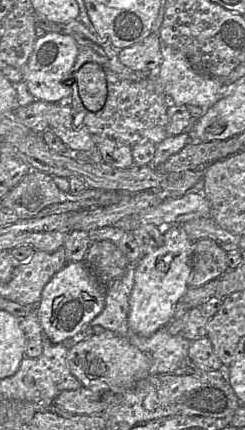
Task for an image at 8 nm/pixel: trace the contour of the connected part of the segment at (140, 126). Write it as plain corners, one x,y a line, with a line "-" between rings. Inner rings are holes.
80,46
76,62
72,67
74,80
75,72
88,62
98,63
103,68
107,80
107,98
99,111
91,112
85,108
79,97
77,83
71,81
71,97
64,98
58,103
71,106
74,126
82,125
93,136
109,137
130,146
147,141
158,144
169,136
167,132
169,98
165,94
158,94
149,79
141,81
123,79
109,68
108,61
104,57
88,46

